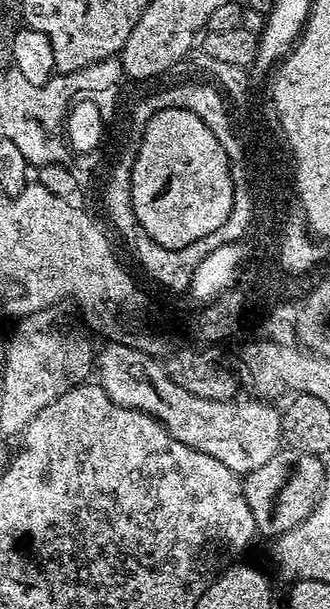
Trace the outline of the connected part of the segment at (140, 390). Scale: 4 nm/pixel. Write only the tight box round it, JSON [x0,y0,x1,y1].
[94,343,283,474]

